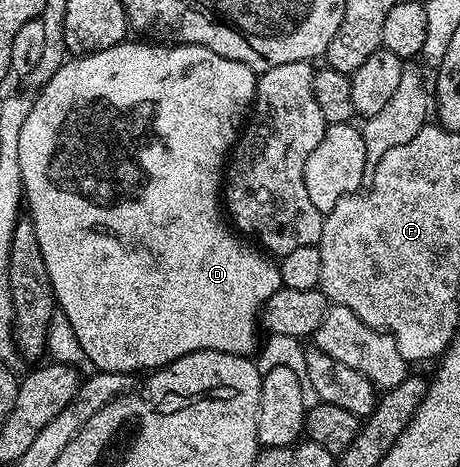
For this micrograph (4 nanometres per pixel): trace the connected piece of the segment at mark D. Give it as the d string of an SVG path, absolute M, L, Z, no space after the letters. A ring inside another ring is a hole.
M124 41L91 55L68 58L63 67L53 73L51 80L38 88L33 109L29 109L29 117L25 117L25 125L21 125L21 137L17 137L17 161L21 161L25 207L31 210L29 218L37 233L37 245L41 245L45 269L49 269L49 281L53 285L58 310L73 325L74 336L85 351L87 363L93 365L95 371L122 375L135 371L150 373L194 351L250 356L257 347L255 338L259 335L259 339L261 335L265 301L279 291L283 282L278 262L236 234L225 218L221 206L221 184L225 179L225 164L255 102L256 72L249 65L241 65L241 61L229 61L229 57L221 57L209 49L188 43L156 45L151 41L131 42Z

